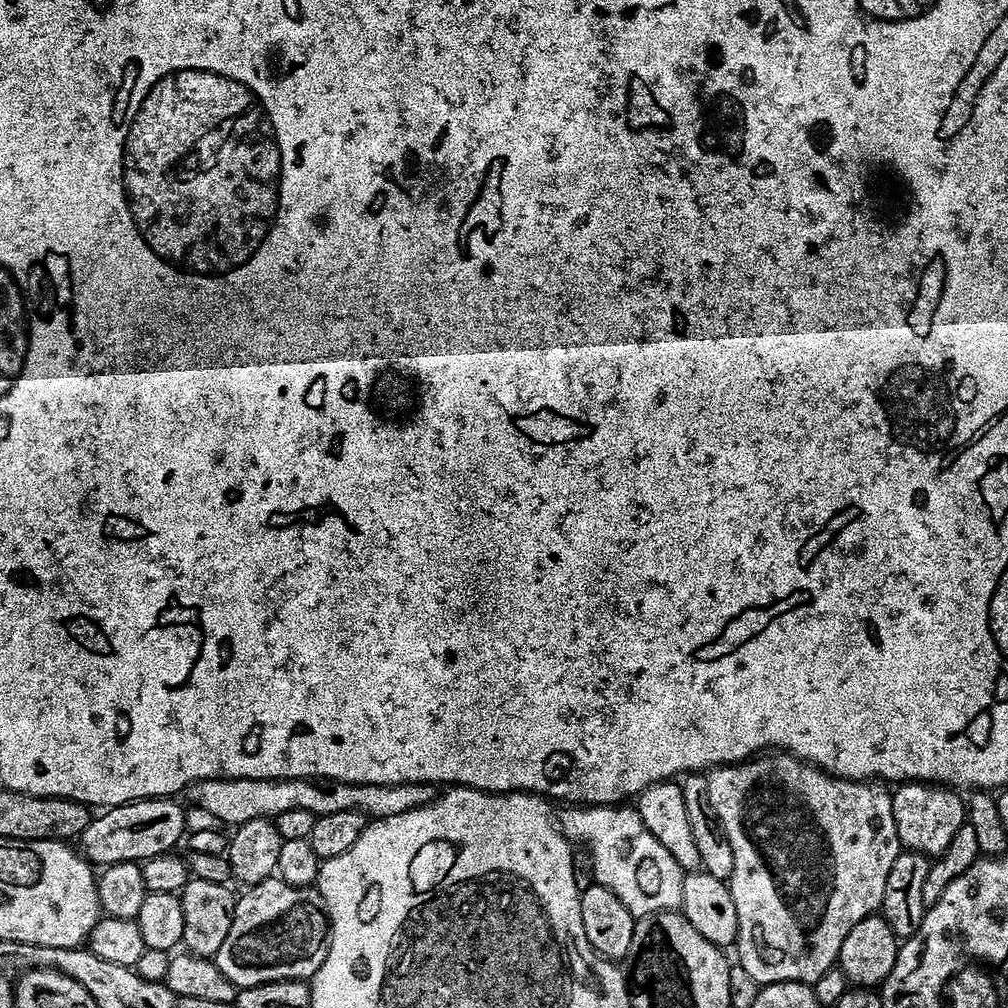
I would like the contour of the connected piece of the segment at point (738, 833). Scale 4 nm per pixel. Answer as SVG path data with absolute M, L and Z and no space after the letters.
M757 754L749 759L741 760L738 764L722 764L707 773L710 782L710 806L714 806L714 814L718 814L720 824L724 827L726 838L730 842L730 850L734 850L734 870L730 874L730 878L726 881L730 890L730 898L734 898L734 910L738 910L738 934L734 951L740 955L740 964L744 967L744 972L752 980L757 980L757 985L773 984L774 982L802 982L803 984L815 985L818 978L822 978L822 974L826 974L826 970L830 970L839 961L840 951L842 950L842 942L846 942L846 934L850 934L850 930L854 930L854 926L858 926L858 922L862 922L862 918L873 915L883 905L884 895L886 894L886 878L890 878L890 866L894 866L894 862L898 858L898 854L902 850L900 847L900 839L898 838L898 830L894 830L894 806L892 805L892 792L889 791L883 783L869 782L866 780L844 780L840 776L831 776L825 772L823 768L818 768L814 764L806 764L804 761L791 754Z

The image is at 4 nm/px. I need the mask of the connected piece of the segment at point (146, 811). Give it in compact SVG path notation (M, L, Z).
M159 796L153 800L135 800L103 809L93 815L90 826L78 833L78 851L89 864L107 866L118 862L143 862L173 851L176 843L186 836L183 803L175 804L172 798Z

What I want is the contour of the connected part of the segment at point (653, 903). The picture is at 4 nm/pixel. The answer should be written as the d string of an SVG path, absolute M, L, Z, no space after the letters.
M564 806L560 812L560 828L572 840L580 840L592 852L592 870L594 873L595 883L606 887L621 899L622 905L626 906L626 910L632 912L633 916L639 918L648 916L651 912L662 912L665 910L679 909L682 902L682 886L686 875L685 869L678 866L678 862L674 862L674 857L670 854L670 850L666 850L666 846L662 846L662 842L658 842L658 838L654 838L654 834L650 834L650 830L646 830L646 822L642 822L642 818L636 813L635 807L632 806Z

